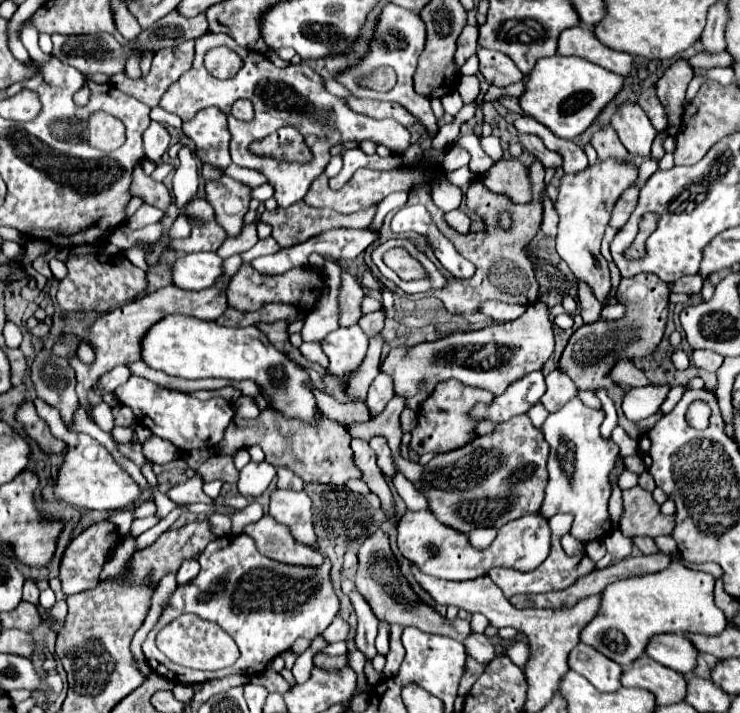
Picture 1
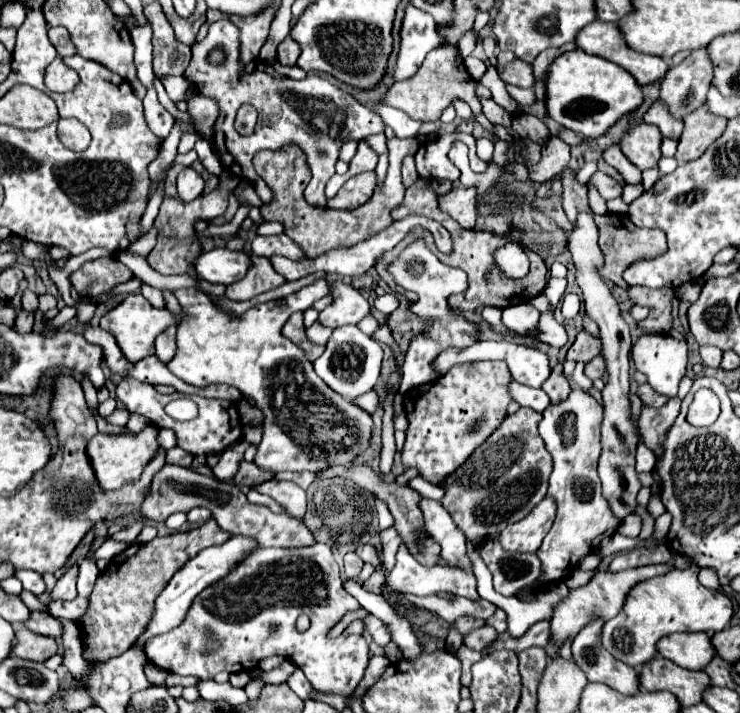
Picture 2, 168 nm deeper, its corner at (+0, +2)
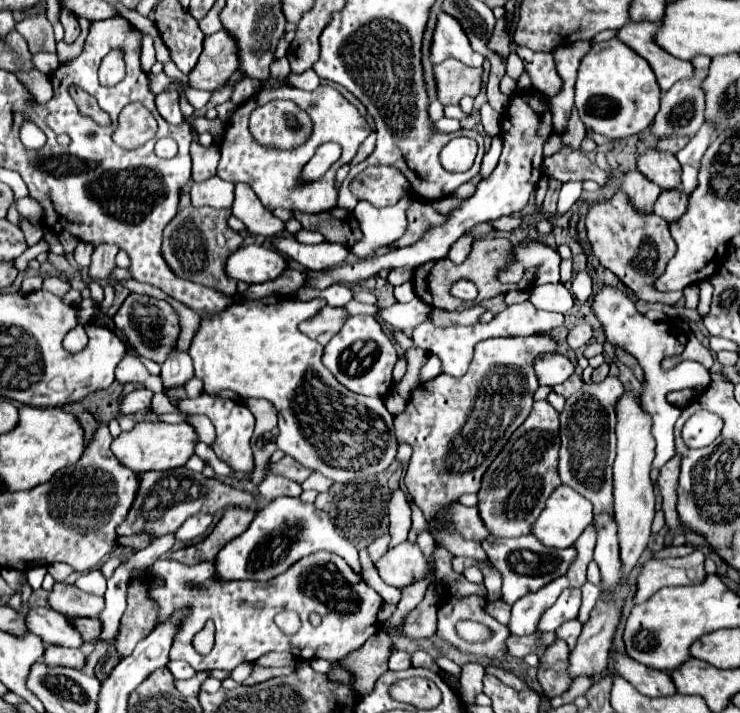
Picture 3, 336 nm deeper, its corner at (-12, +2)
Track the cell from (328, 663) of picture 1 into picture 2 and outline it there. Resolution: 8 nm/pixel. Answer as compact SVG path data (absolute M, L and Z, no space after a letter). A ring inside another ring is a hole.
M314 543L312 547L296 547L296 549L258 549L254 551L228 579L204 589L192 603L186 621L174 629L174 635L158 635L148 643L146 655L150 663L178 675L196 675L200 679L214 679L216 673L228 671L248 671L260 659L270 655L282 655L294 665L298 665L306 679L314 685L316 691L326 695L350 695L358 681L364 675L368 665L368 643L362 635L338 635L328 637L330 629L350 611L358 611L360 603L344 591L340 581L338 565L332 557L332 551L324 543ZM298 611L306 613L312 621L310 629L300 633L296 629ZM278 625L278 631L272 629Z

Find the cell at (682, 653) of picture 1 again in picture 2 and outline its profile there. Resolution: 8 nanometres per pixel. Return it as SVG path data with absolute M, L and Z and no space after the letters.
M676 633L660 639L658 653L684 669L704 669L716 655L706 633Z

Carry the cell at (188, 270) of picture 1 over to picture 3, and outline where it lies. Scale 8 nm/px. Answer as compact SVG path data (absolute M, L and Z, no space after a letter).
M246 245L236 249L226 259L226 275L244 283L264 283L268 279L276 279L286 269L284 257L262 245Z

